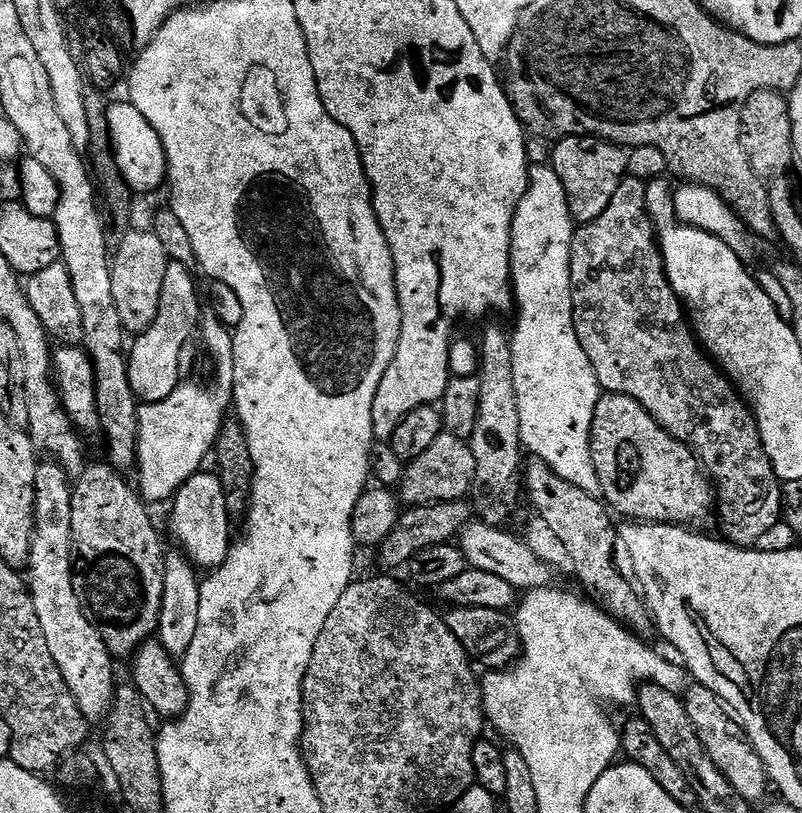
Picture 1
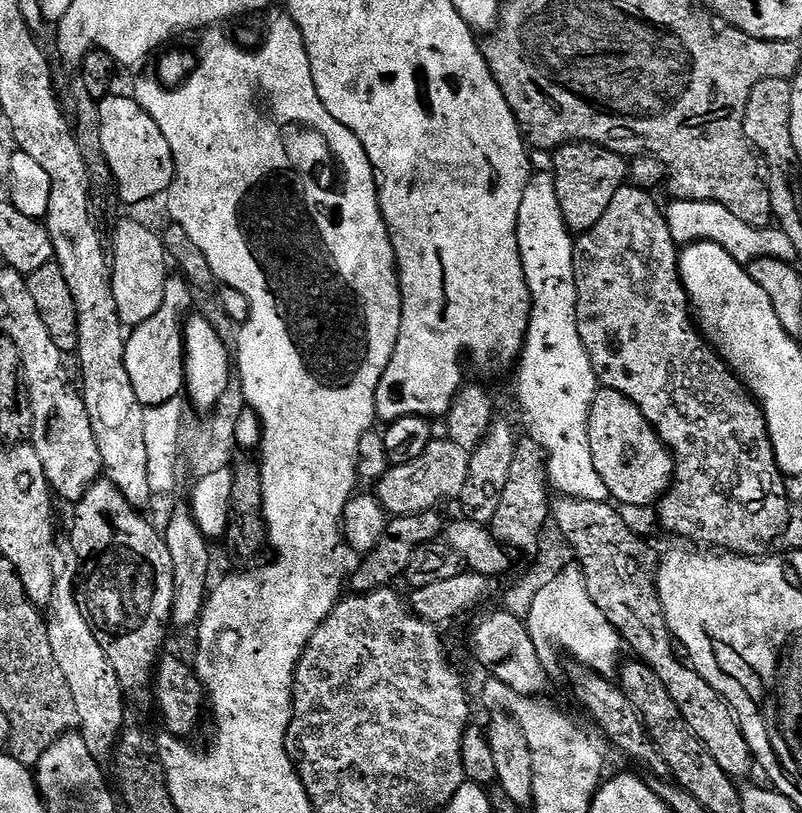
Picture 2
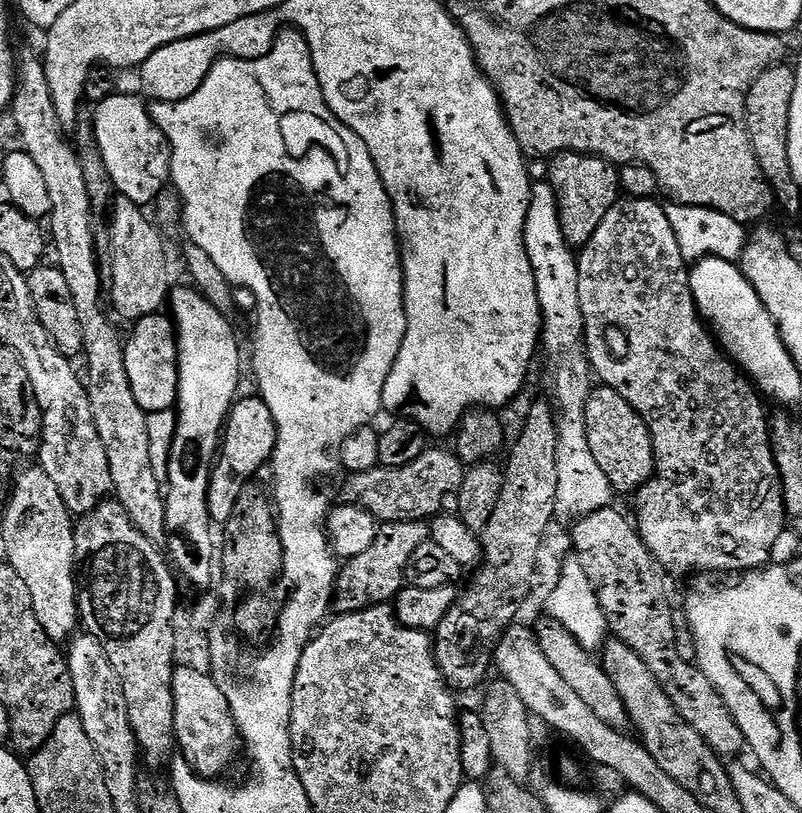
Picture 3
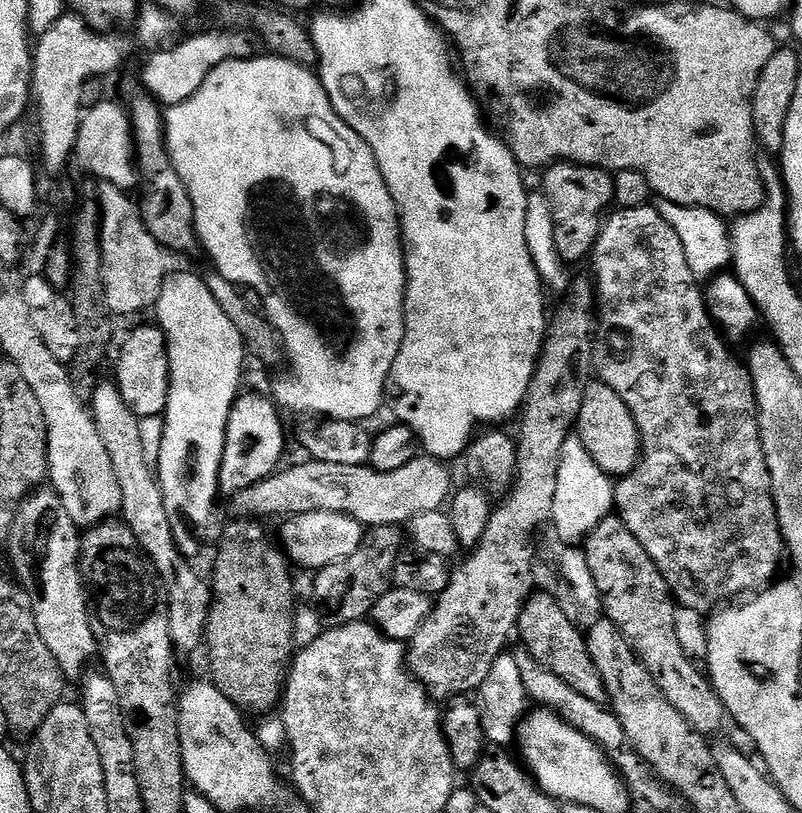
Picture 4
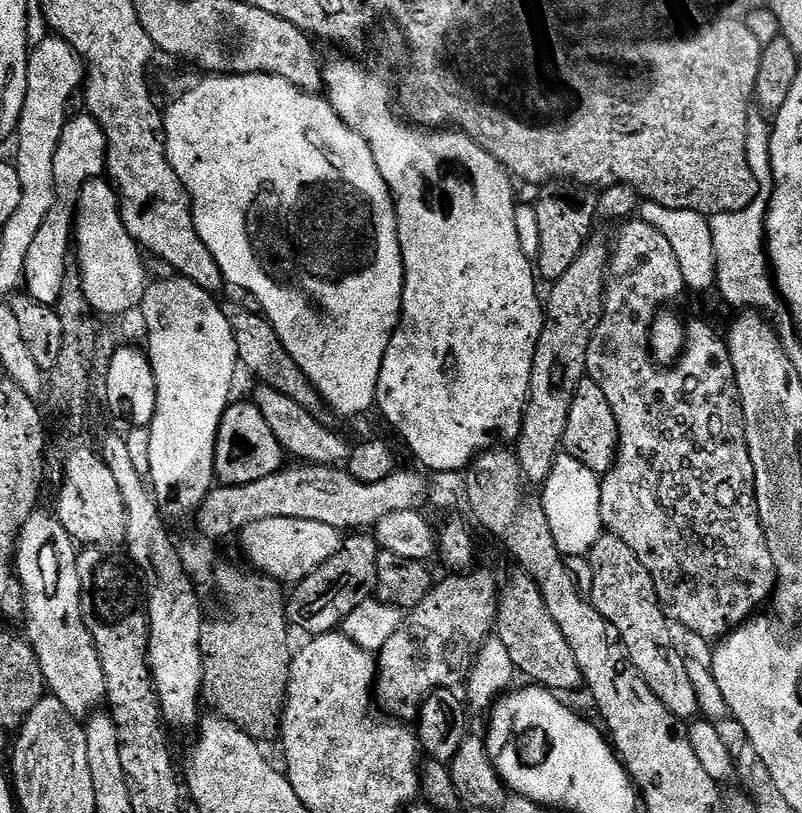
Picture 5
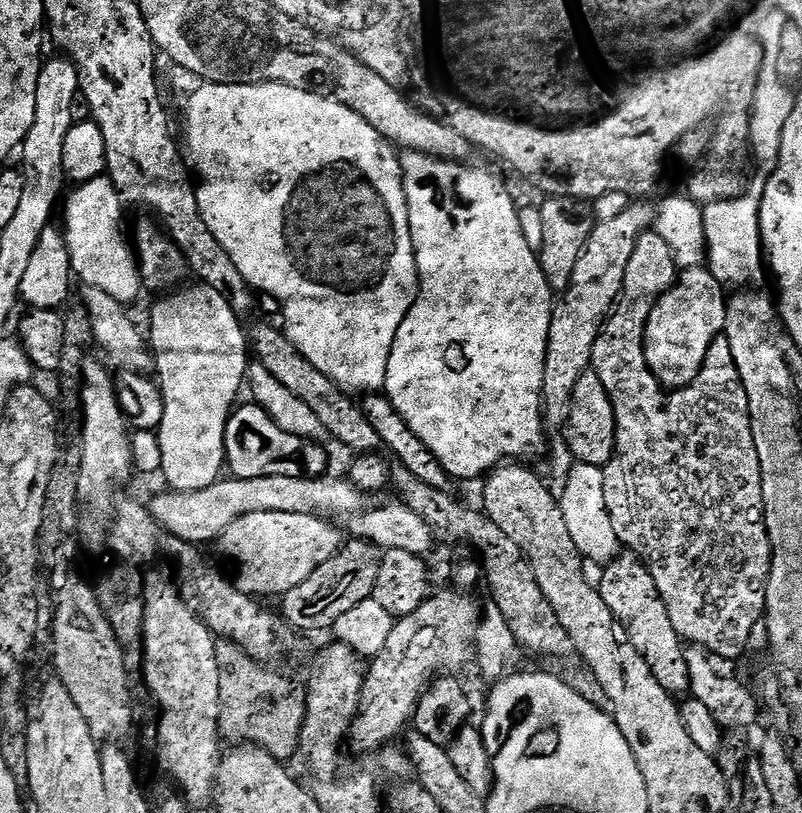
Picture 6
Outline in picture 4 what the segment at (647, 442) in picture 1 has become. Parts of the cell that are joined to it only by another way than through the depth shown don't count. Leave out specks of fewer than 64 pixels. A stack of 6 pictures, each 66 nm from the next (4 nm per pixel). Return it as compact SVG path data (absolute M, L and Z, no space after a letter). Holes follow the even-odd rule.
M593 382L585 387L582 410L574 428L590 458L598 462L598 466L609 478L623 478L634 471L640 460L640 431L636 429L632 412L626 402L622 402L622 398L618 398L618 394L610 390L610 386Z

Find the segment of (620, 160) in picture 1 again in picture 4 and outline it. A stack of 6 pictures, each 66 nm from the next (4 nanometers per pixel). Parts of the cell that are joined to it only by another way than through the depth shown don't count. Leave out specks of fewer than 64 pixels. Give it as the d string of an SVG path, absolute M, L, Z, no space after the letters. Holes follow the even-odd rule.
M561 162L551 165L543 176L542 191L550 202L557 250L565 258L587 257L600 236L602 217L614 204L613 173L603 168L591 168L588 164Z

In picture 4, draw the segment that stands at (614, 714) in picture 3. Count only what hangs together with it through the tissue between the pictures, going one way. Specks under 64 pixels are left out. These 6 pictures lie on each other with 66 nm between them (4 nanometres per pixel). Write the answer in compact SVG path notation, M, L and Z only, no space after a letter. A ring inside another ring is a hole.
M536 592L529 597L520 612L518 636L521 636L523 647L539 666L560 677L584 698L603 705L607 701L608 691L605 690L605 683L602 682L589 654L587 639L581 634L582 630L577 623L574 620L572 622L563 608L556 603L554 596L550 592Z

